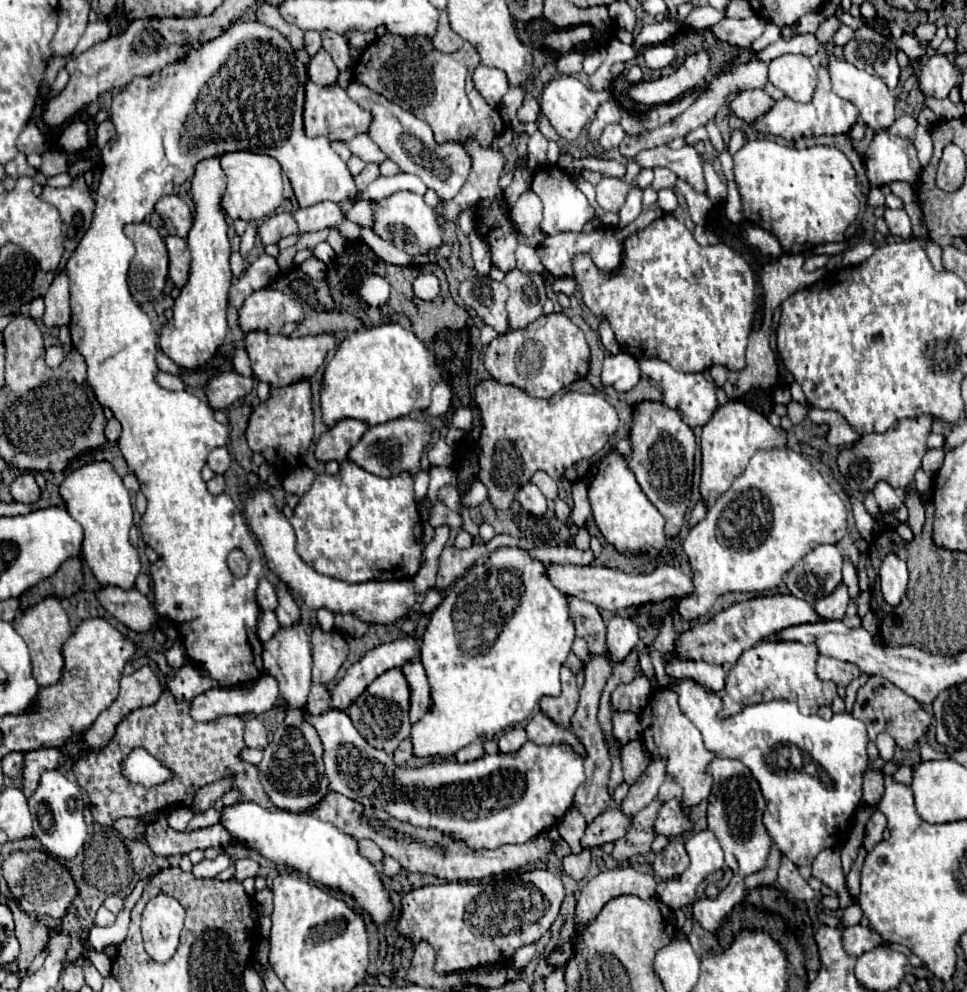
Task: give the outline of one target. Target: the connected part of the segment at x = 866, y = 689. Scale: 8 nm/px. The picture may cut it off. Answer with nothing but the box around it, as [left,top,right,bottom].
[853,676,931,750]

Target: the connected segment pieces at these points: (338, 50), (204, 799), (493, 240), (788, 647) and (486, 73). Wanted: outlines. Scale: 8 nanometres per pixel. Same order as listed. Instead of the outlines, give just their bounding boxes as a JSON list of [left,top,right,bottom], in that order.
[[321,30,353,72],[193,780,231,812],[441,138,519,272],[725,638,827,714],[473,64,509,106]]

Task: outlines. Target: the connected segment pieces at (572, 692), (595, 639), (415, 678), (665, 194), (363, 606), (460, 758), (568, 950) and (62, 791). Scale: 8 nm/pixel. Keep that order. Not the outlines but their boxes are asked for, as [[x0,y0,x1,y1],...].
[[541,666,579,728],[569,596,609,660],[403,660,433,724],[657,188,679,214],[245,492,445,624],[455,738,483,762],[547,942,573,968],[29,770,87,858]]

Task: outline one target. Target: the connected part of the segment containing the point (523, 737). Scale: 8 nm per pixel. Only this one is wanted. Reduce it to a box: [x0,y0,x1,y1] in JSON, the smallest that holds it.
[499,724,527,754]

